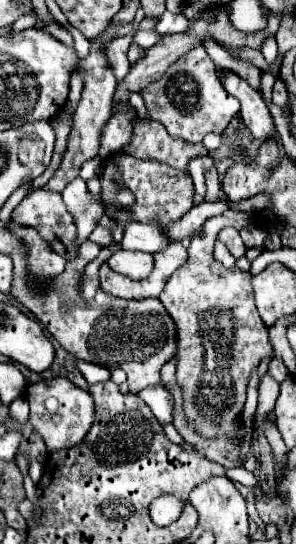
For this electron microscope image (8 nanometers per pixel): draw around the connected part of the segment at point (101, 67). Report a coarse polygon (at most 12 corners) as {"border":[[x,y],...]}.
{"border":[[91,45],[81,61],[85,87],[69,143],[47,191],[79,175],[99,151],[117,81]]}

